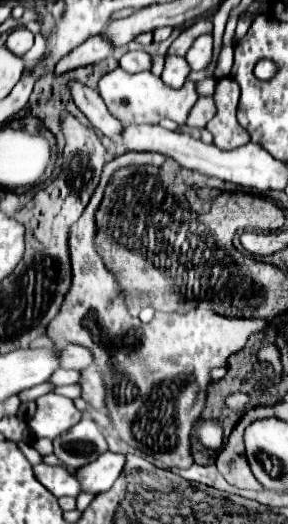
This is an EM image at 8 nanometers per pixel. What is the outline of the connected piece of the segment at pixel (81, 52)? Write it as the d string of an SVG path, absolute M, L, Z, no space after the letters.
M103 33L93 35L91 39L87 39L87 43L81 43L71 53L67 53L57 63L55 73L65 73L69 69L77 69L77 67L83 67L83 65L97 63L101 59L107 59L111 51L113 51L113 47L111 47L111 43L107 43L107 37Z

